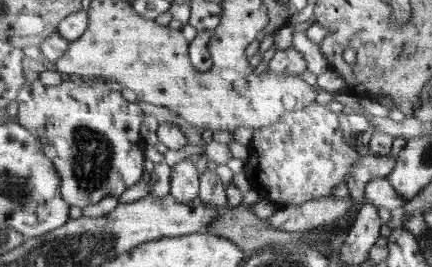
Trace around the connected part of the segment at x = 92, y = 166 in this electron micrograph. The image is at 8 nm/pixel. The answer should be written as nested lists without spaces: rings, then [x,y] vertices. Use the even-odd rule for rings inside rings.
[[[37,81],[26,83],[21,88],[17,102],[17,121],[29,129],[37,142],[44,145],[45,155],[56,164],[61,176],[60,190],[69,205],[82,208],[100,203],[101,199],[119,196],[141,179],[147,178],[144,171],[146,145],[141,137],[145,111],[138,104],[127,101],[120,91],[113,91],[101,84],[89,86],[68,81],[45,85]]]

